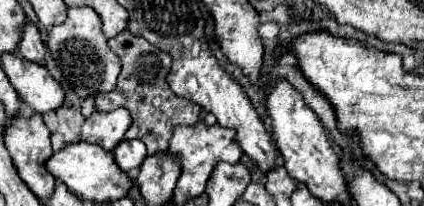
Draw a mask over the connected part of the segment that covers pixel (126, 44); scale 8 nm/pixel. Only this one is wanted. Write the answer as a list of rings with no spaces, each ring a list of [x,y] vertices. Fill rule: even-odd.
[[[122,31],[118,37],[108,39],[110,49],[120,57],[122,71],[118,75],[118,85],[110,93],[96,95],[96,109],[98,111],[114,111],[124,107],[132,115],[132,125],[126,133],[126,139],[140,139],[148,147],[148,155],[164,153],[168,149],[170,135],[178,125],[194,125],[200,121],[202,107],[196,103],[186,101],[184,97],[174,95],[166,77],[170,73],[172,57],[166,55],[162,49],[154,47],[142,37],[132,35],[130,31]],[[108,103],[108,105],[102,105]]]

